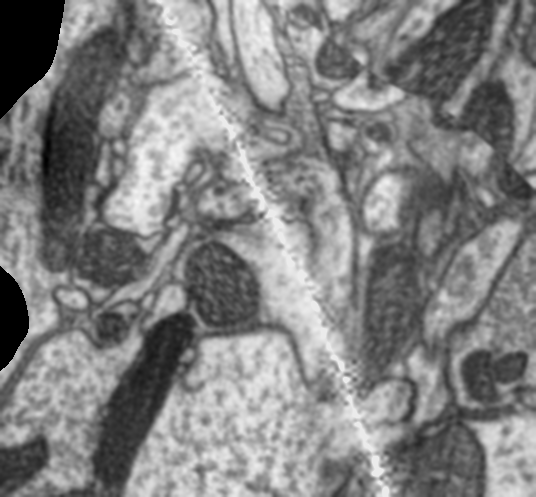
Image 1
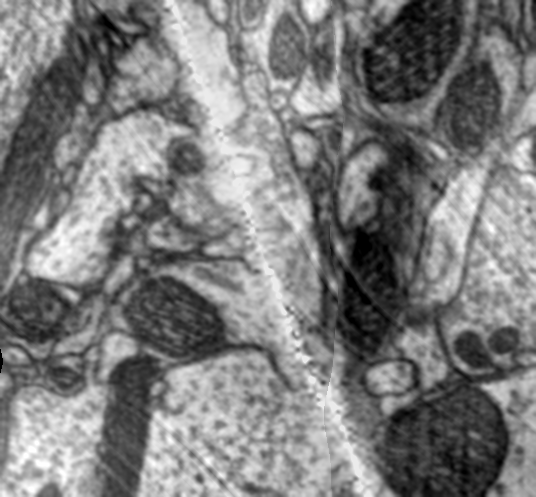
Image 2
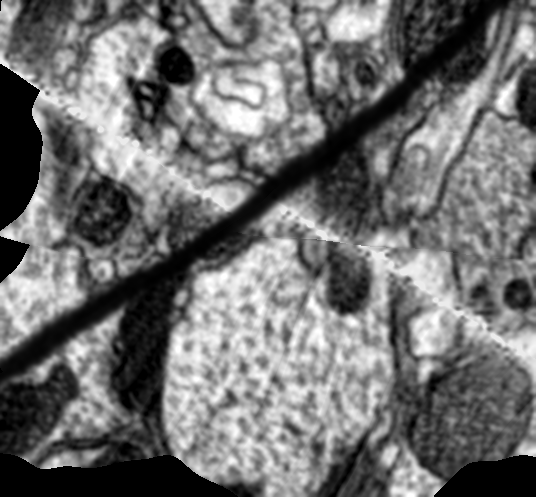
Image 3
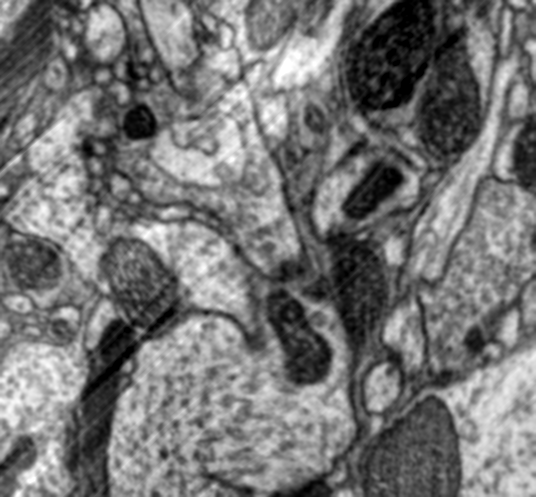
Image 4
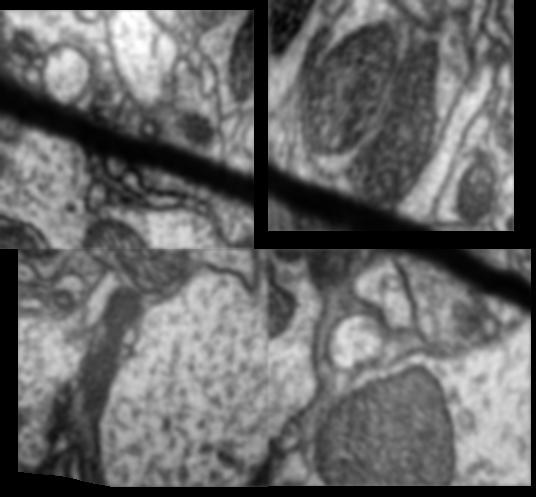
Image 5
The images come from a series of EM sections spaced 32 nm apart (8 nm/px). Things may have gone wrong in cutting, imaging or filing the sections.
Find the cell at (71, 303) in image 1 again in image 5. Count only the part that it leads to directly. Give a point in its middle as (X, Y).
(24, 274)

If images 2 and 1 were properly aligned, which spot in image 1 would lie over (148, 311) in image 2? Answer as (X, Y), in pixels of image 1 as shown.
(198, 270)

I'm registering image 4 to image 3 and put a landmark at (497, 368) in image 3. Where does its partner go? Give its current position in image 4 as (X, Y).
(430, 419)

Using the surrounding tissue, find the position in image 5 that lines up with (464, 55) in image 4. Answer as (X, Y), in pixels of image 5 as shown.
(428, 87)

